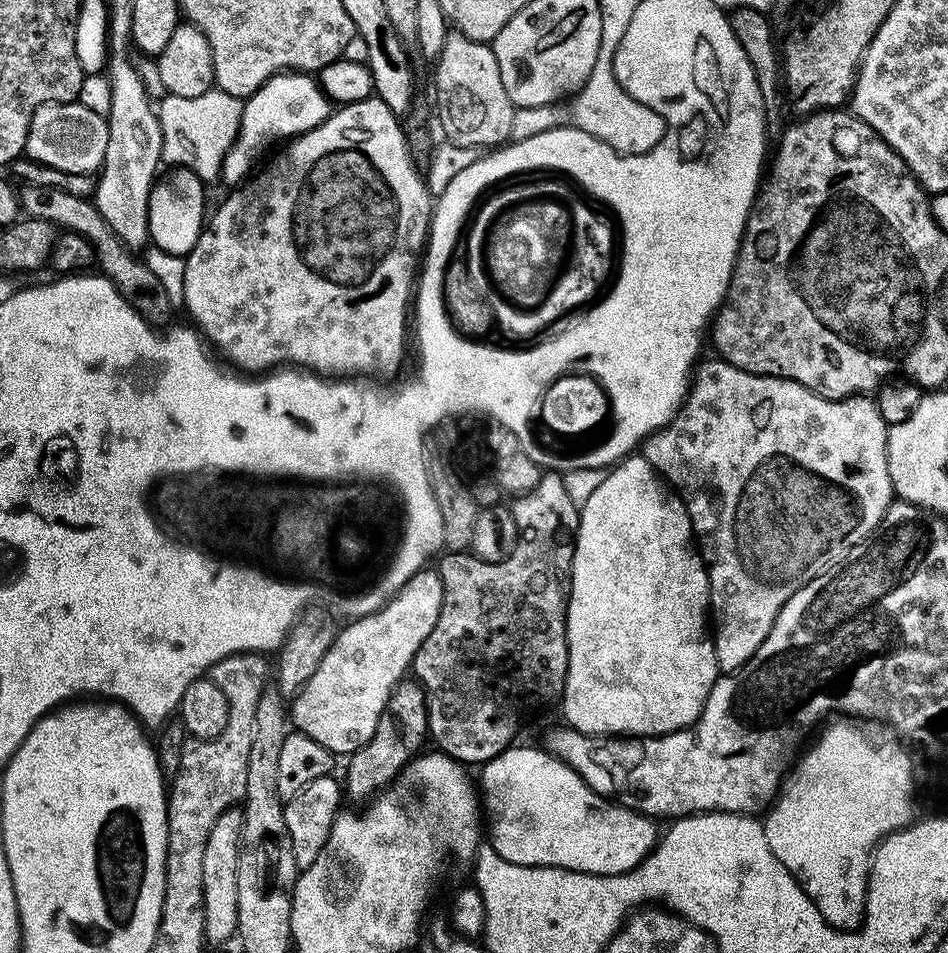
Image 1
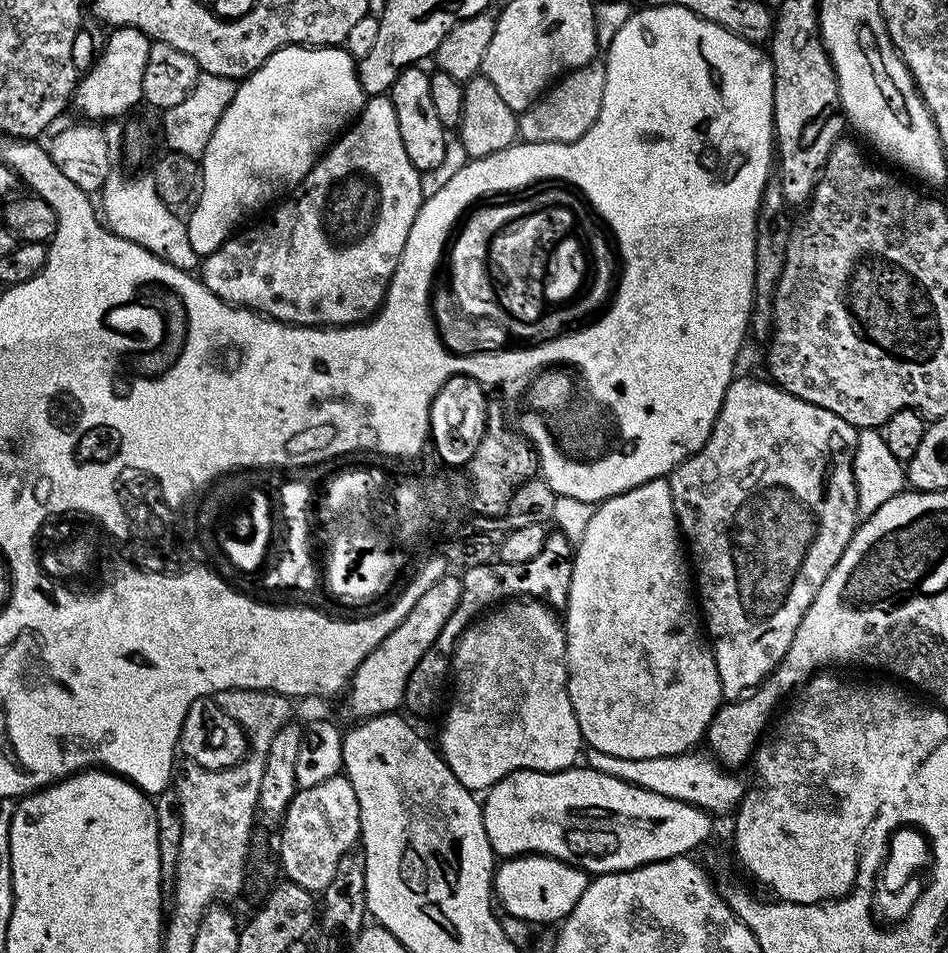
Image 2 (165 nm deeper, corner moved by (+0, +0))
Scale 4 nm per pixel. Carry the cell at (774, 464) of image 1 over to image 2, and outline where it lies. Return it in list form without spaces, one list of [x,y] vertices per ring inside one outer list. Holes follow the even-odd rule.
[[[733,379],[710,438],[667,477],[676,523],[690,553],[698,608],[716,656],[720,686],[728,698],[759,688],[779,666],[810,602],[858,527],[853,472],[858,429],[838,414],[802,402],[764,380]]]

